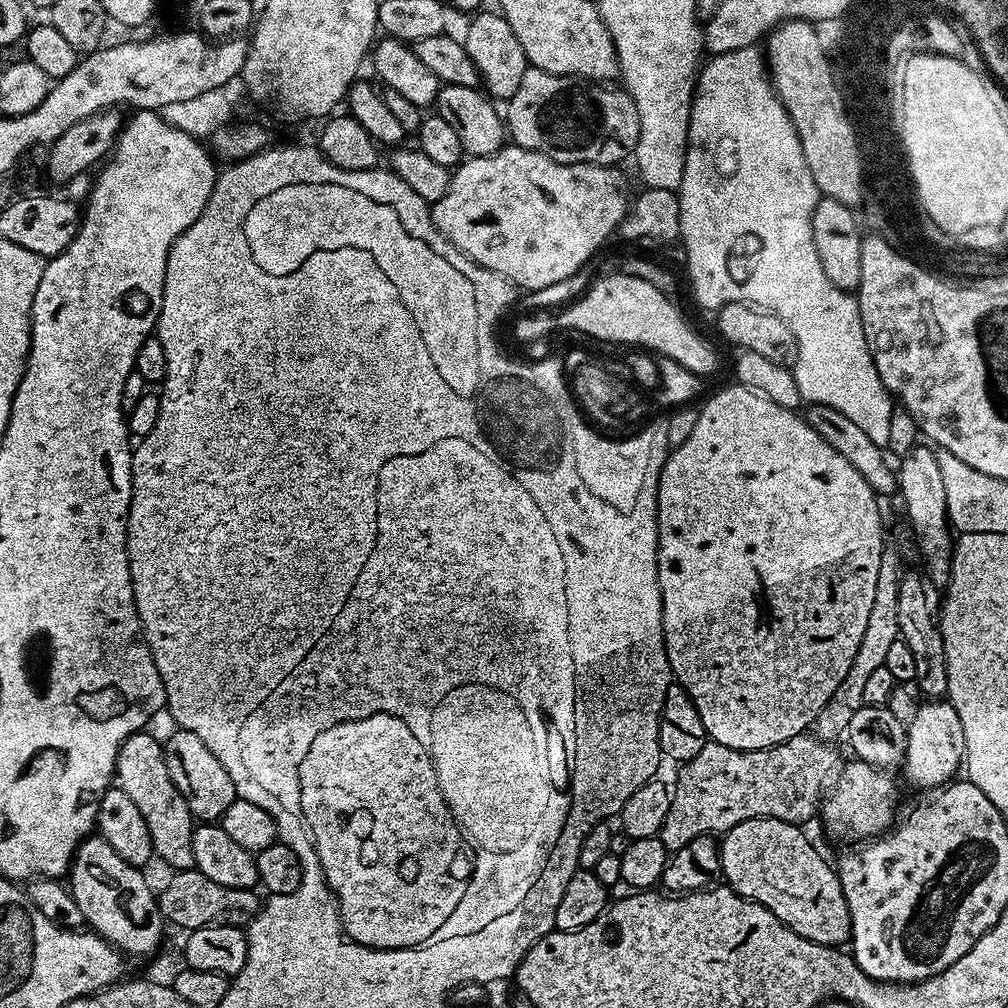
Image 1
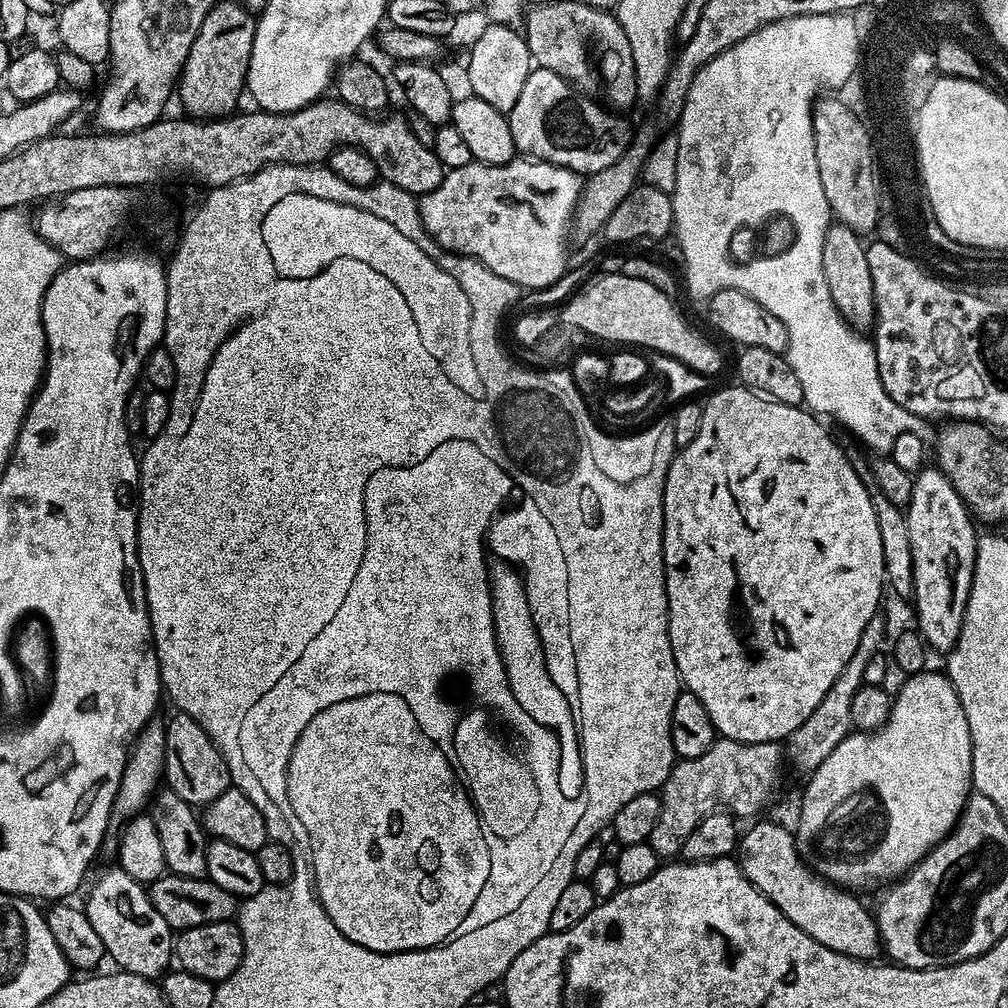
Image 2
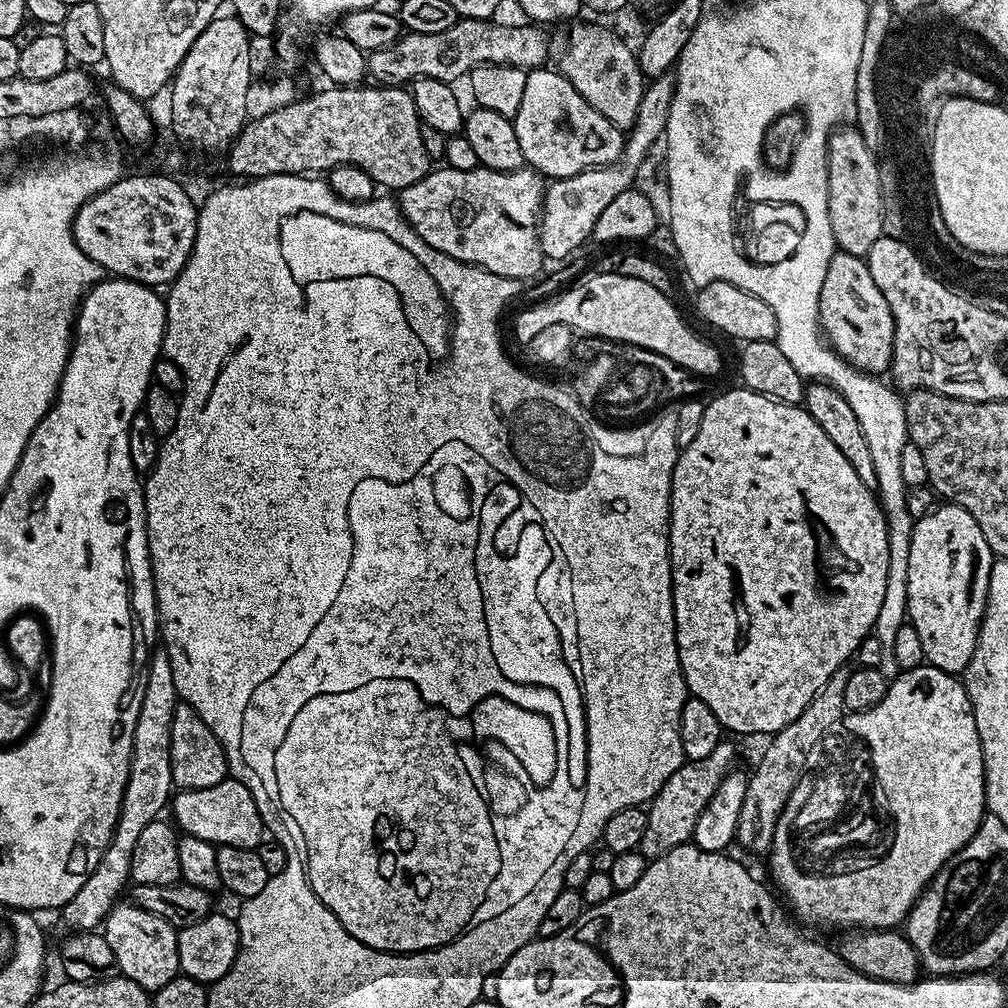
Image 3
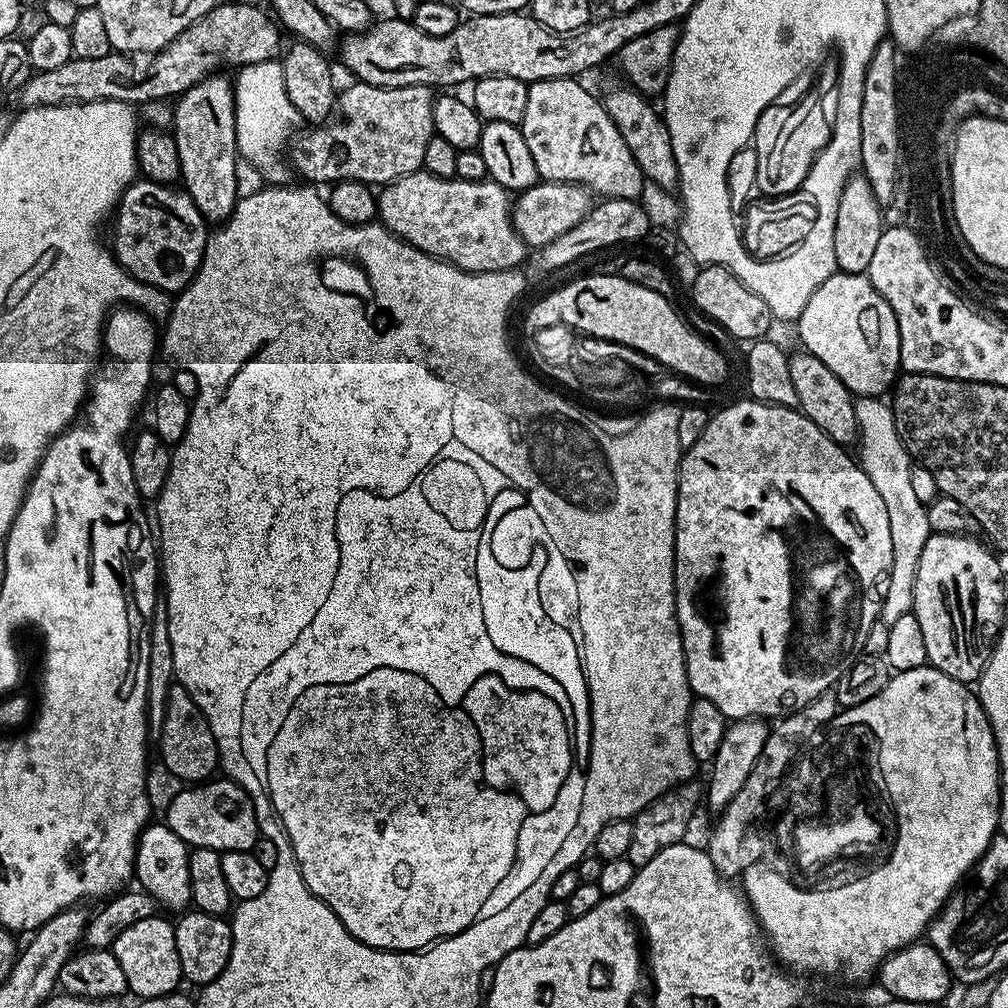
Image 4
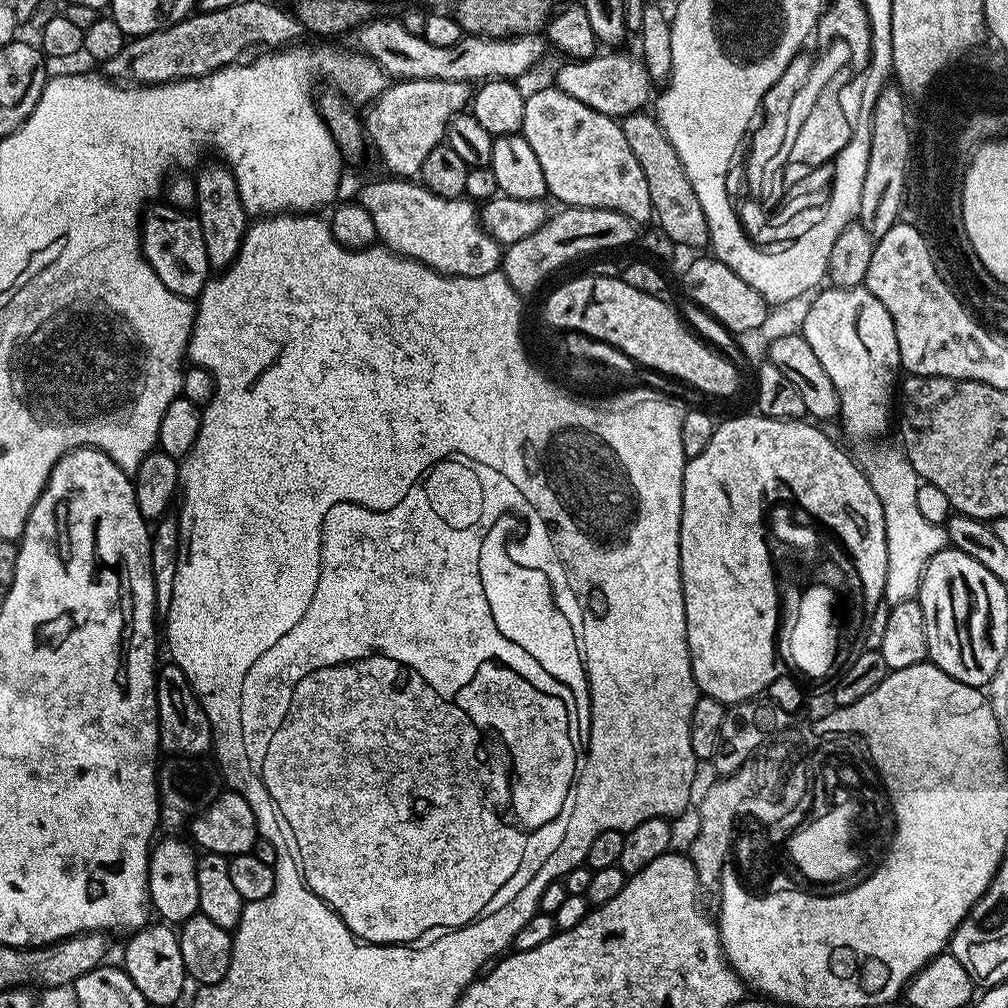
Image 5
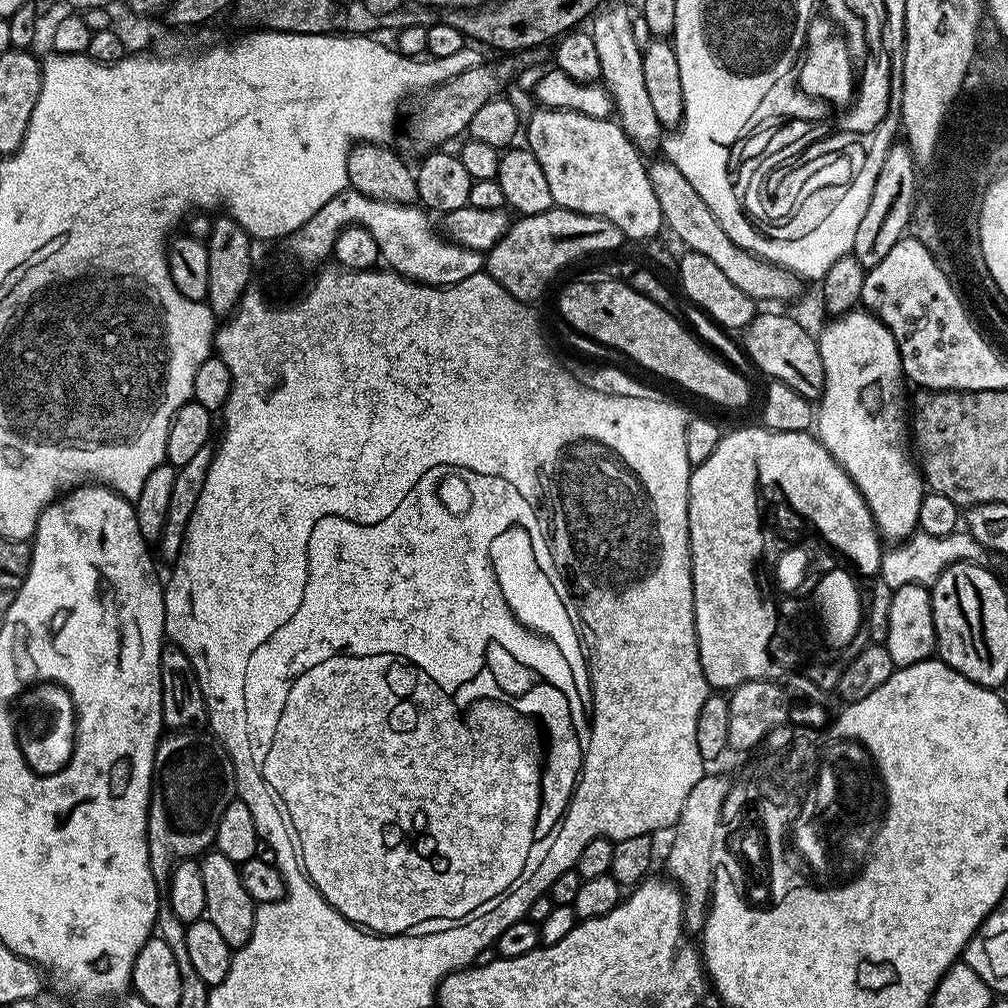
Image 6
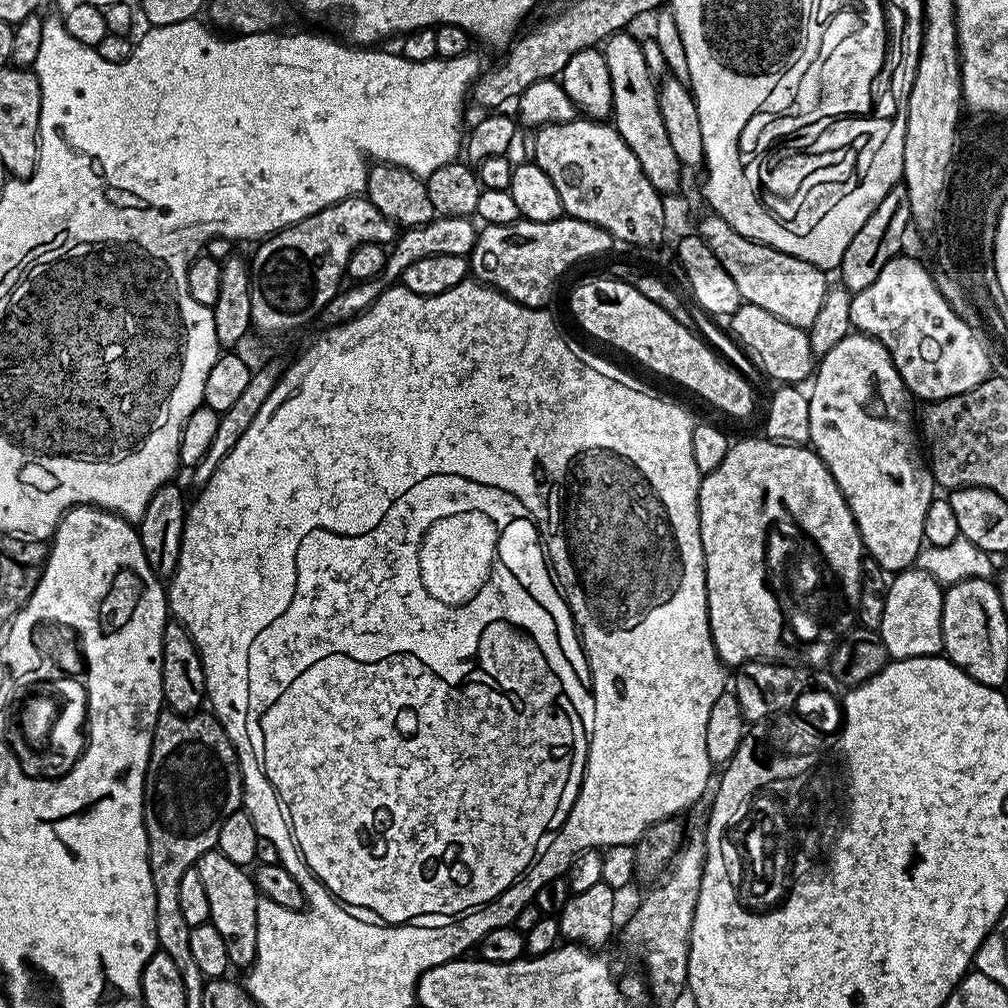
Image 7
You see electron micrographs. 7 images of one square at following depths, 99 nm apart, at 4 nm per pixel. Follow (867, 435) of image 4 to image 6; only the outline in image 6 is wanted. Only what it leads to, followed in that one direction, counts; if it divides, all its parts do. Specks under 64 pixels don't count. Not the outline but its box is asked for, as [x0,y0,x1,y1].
[878,530,986,590]

